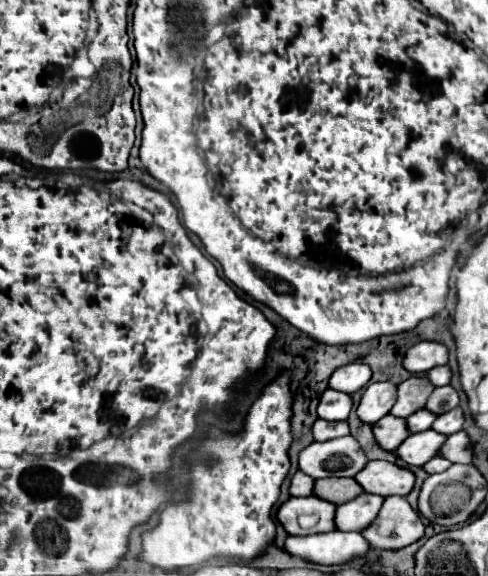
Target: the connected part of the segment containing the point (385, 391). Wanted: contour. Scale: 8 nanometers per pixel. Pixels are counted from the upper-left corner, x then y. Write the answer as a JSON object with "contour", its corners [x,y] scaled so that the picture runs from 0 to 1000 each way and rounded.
{"contour":[[[799,661],[758,665],[742,686],[742,696],[730,710],[734,724],[750,734],[770,734],[783,727],[803,703],[811,700],[811,668]]]}

